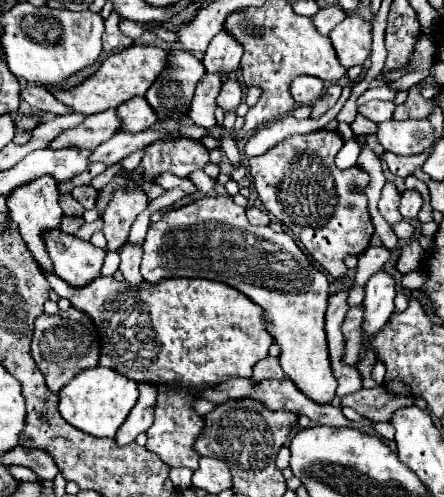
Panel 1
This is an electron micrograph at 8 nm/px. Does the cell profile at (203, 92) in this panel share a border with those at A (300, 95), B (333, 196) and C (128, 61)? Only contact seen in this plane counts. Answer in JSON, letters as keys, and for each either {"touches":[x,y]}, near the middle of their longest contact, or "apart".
{"A":"apart","B":"apart","C":"apart"}

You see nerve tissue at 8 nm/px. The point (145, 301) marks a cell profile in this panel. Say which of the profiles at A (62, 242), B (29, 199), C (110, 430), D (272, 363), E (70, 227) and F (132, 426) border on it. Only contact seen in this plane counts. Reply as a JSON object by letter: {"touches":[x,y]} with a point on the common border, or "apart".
{"A":{"touches":[69,283]},"B":{"touches":[46,270]},"C":{"touches":[119,372]},"D":{"touches":[256,363]},"E":"apart","F":{"touches":[156,400]}}

